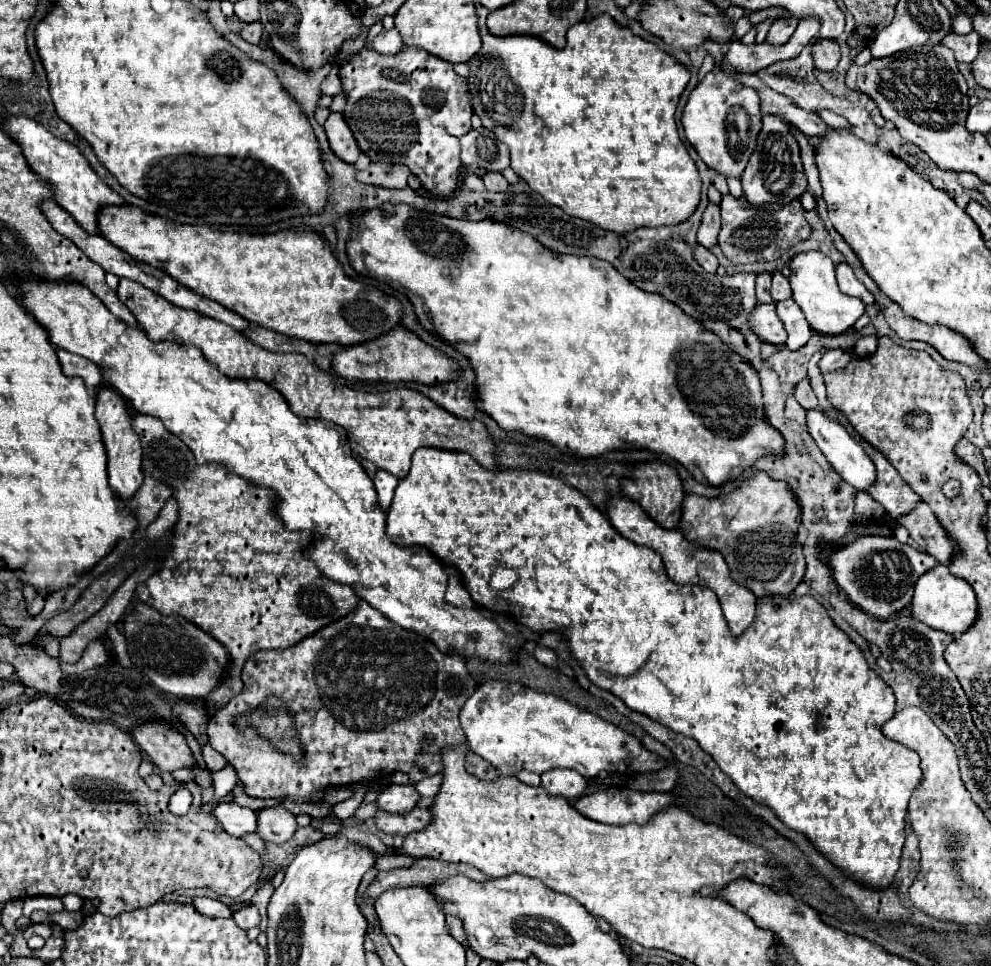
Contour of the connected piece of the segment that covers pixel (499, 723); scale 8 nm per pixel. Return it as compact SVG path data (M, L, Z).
M483 683L463 705L459 719L471 751L489 761L501 775L519 775L521 771L541 775L551 769L575 769L583 777L595 777L599 771L645 773L665 767L635 735L577 709L565 699L537 693L521 683Z

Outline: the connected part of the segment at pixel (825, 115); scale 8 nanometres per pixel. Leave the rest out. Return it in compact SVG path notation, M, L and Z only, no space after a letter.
M821 111L818 113L818 115L825 121L825 123L827 123L827 125L829 125L829 127L833 129L842 129L848 131L853 130L853 127L845 118L831 111Z

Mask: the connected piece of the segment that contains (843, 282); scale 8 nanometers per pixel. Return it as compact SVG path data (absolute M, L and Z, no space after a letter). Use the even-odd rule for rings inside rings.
M839 263L837 265L837 283L839 283L839 289L845 293L845 295L853 295L857 299L861 299L865 305L873 303L873 295L865 289L865 285L853 275L853 269L847 265L847 263Z

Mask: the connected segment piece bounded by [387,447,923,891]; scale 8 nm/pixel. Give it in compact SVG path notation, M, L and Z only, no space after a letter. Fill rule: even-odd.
M421 447L413 455L411 471L405 479L399 481L391 507L387 511L387 535L397 545L429 547L443 563L453 563L461 571L463 583L477 605L483 605L499 613L509 613L519 623L527 625L533 631L559 631L565 639L569 639L571 653L577 657L577 661L581 661L587 677L597 687L607 689L621 697L629 709L639 711L667 725L669 729L695 739L745 795L749 795L759 805L765 805L771 811L775 811L775 815L793 831L803 833L811 841L811 845L825 859L829 859L829 863L841 869L851 881L873 891L883 891L893 883L893 877L899 869L901 849L905 843L907 805L911 795L923 781L919 755L883 735L881 725L885 725L895 715L895 695L891 687L867 665L861 649L841 629L835 627L835 623L827 615L827 609L819 601L815 601L813 597L763 599L757 603L757 615L753 625L741 637L733 637L725 617L721 615L719 599L711 589L673 583L667 577L663 561L649 547L635 545L629 539L621 537L615 531L615 527L605 519L605 515L597 511L589 503L589 499L577 489L539 471L503 469L499 473L487 473L469 453L457 453L437 447ZM497 567L515 569L515 573L519 575L519 581L511 589L505 589L501 593L493 593L489 585L491 575L495 573Z

